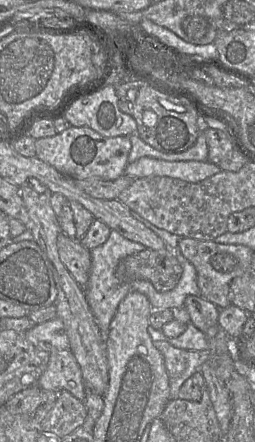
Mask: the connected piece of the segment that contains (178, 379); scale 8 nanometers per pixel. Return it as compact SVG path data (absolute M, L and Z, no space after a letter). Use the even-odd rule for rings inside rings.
M154 341L155 348L163 355L165 367L169 377L170 398L171 400L178 398L183 383L191 378L192 375L201 369L203 363L211 360L211 353L209 350L191 351L179 349L172 346L168 341Z

